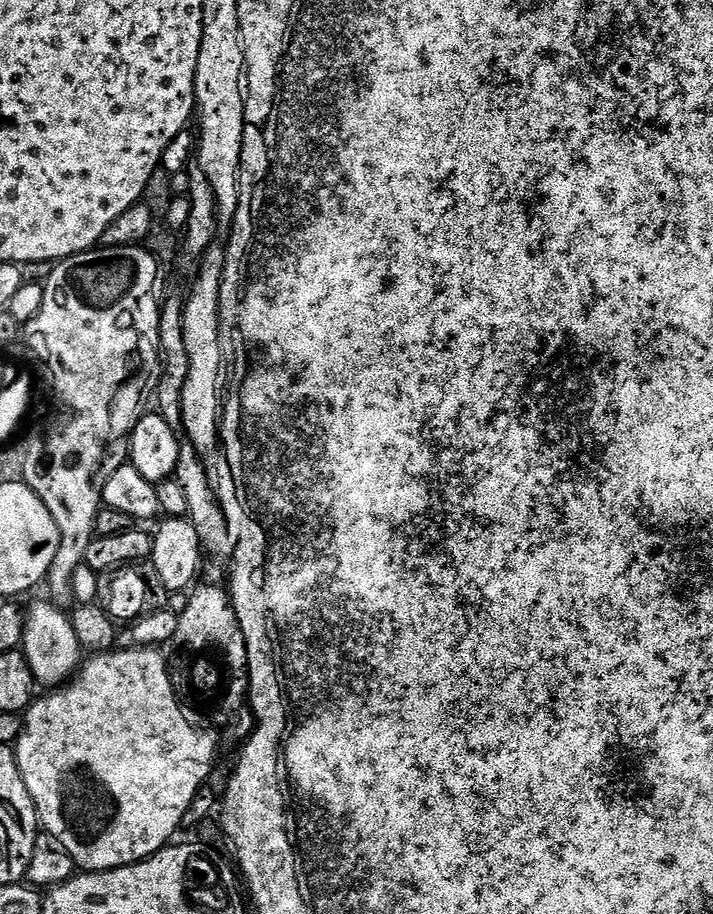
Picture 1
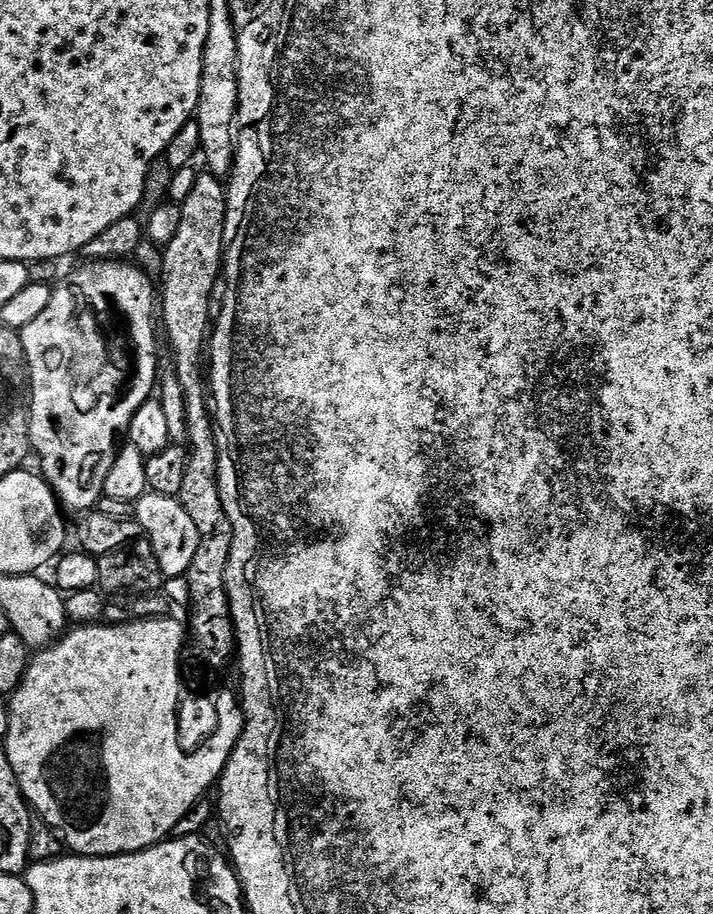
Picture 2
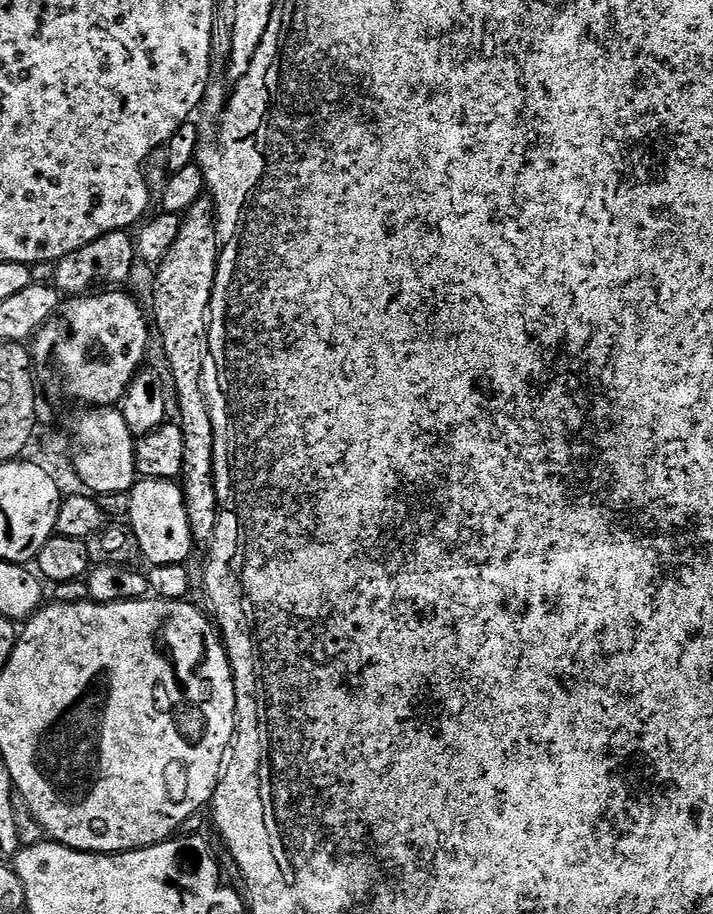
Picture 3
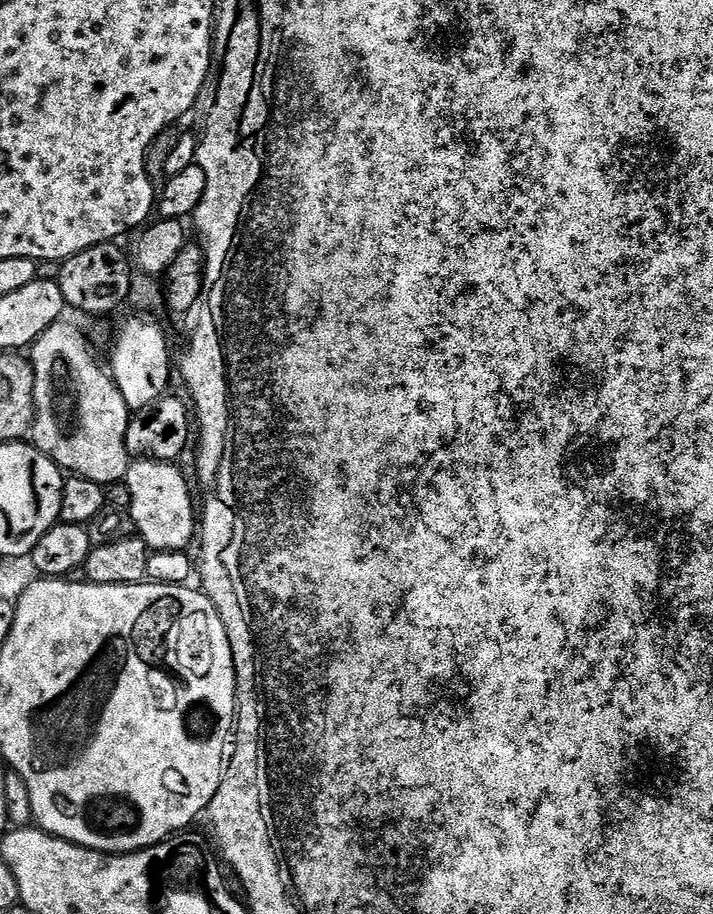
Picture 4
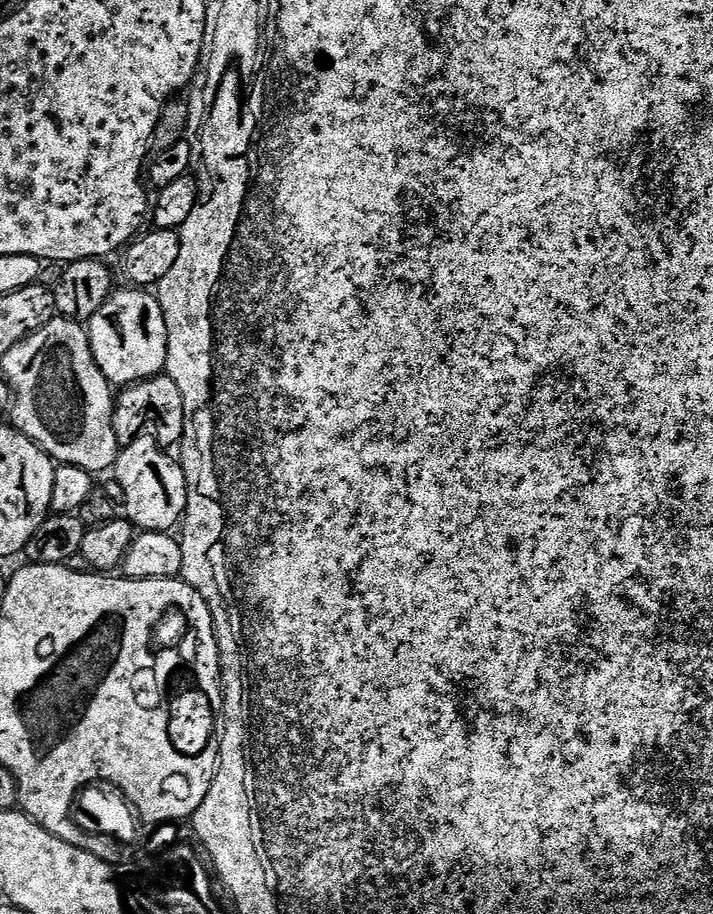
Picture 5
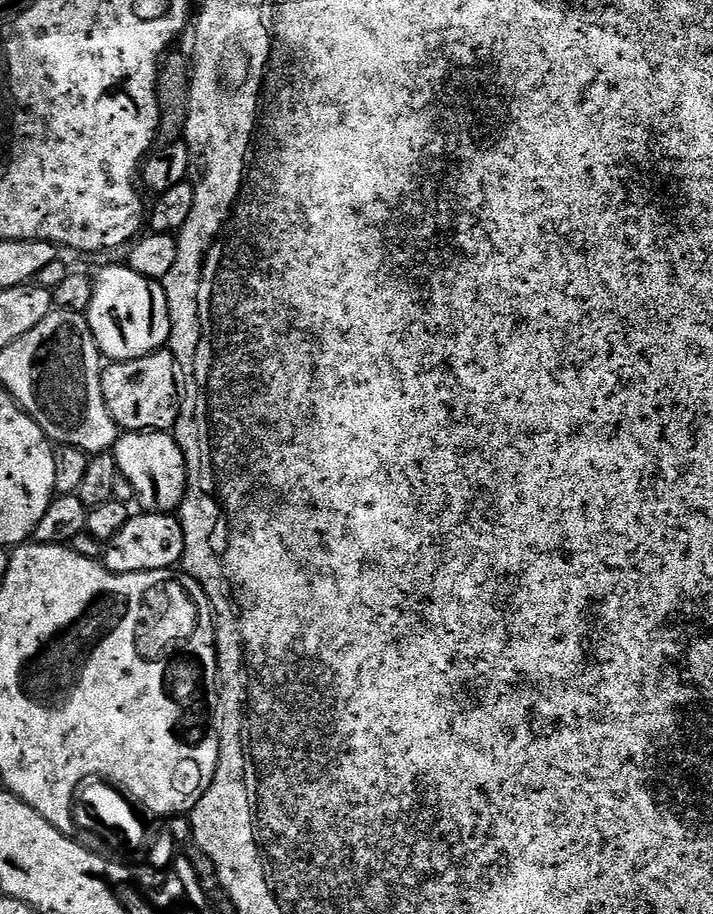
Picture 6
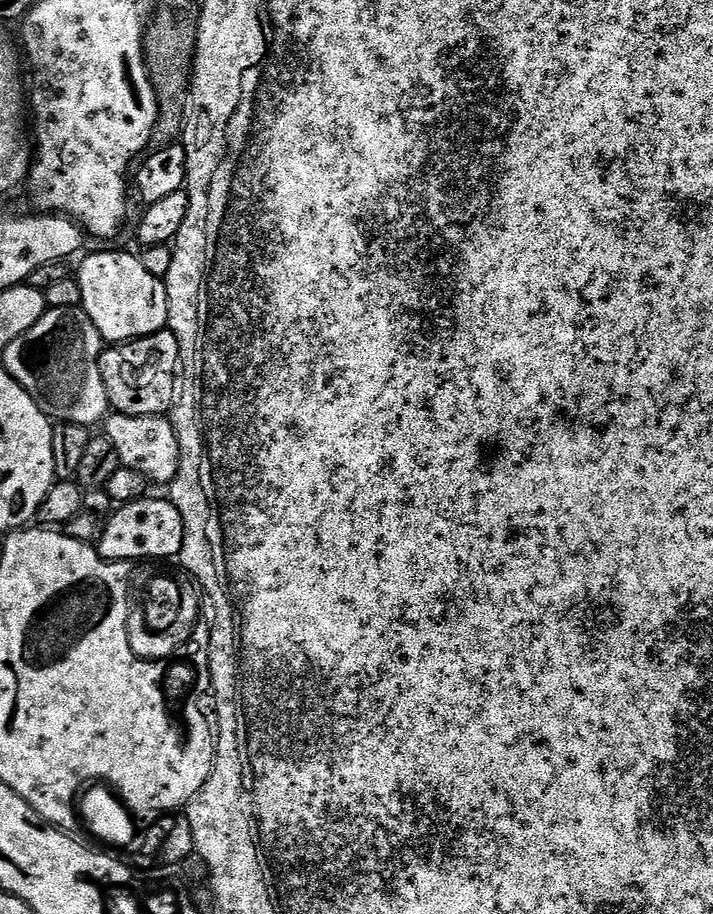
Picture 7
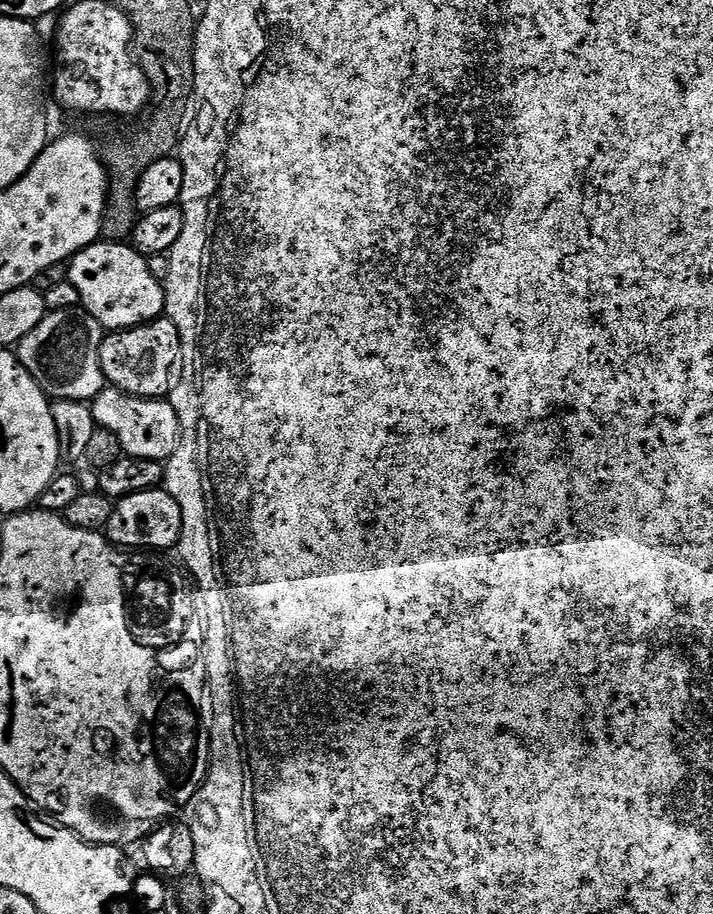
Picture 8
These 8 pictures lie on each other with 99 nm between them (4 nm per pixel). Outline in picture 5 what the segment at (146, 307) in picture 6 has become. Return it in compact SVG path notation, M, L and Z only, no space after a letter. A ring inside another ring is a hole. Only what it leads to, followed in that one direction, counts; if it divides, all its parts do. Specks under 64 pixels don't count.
M146 288L117 289L88 322L91 348L109 383L127 386L161 375L168 365L169 332L159 297Z

